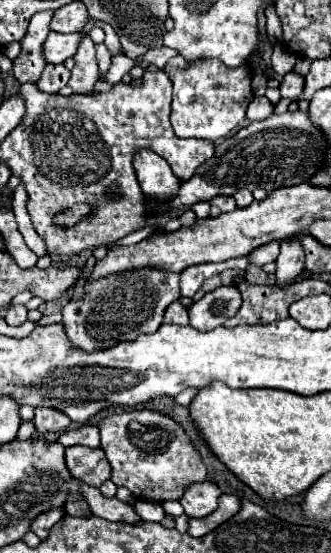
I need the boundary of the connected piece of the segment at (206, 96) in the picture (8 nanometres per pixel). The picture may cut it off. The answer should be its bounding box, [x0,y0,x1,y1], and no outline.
[166,55,254,143]

